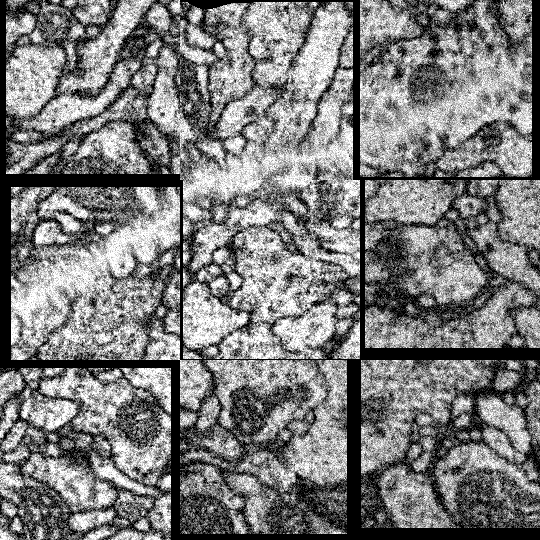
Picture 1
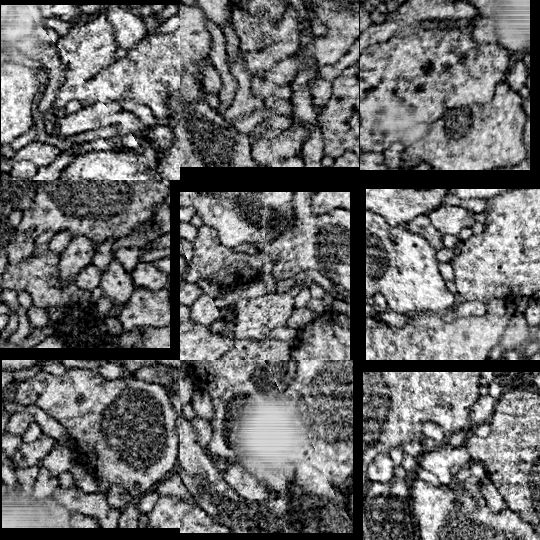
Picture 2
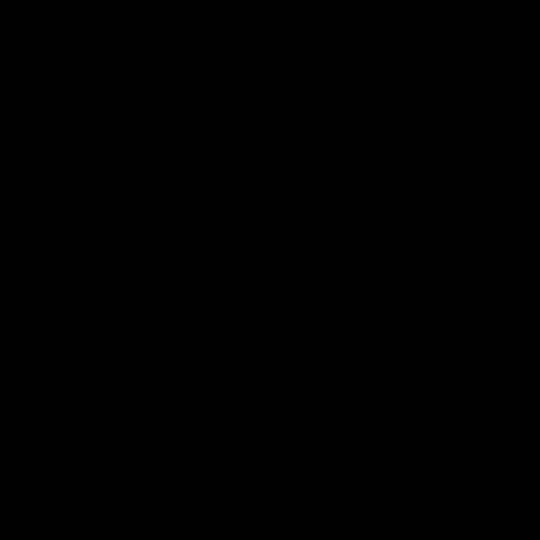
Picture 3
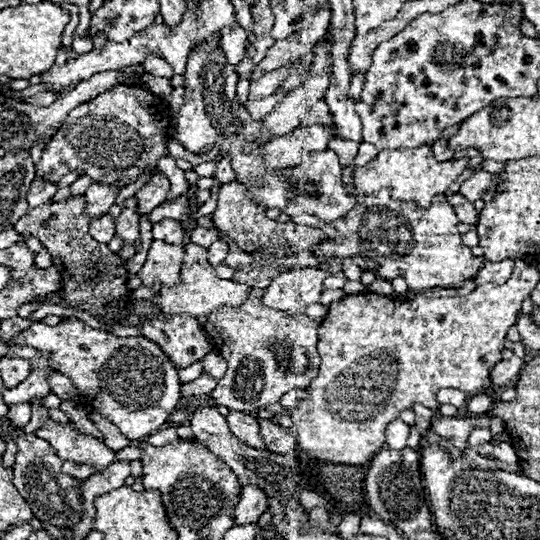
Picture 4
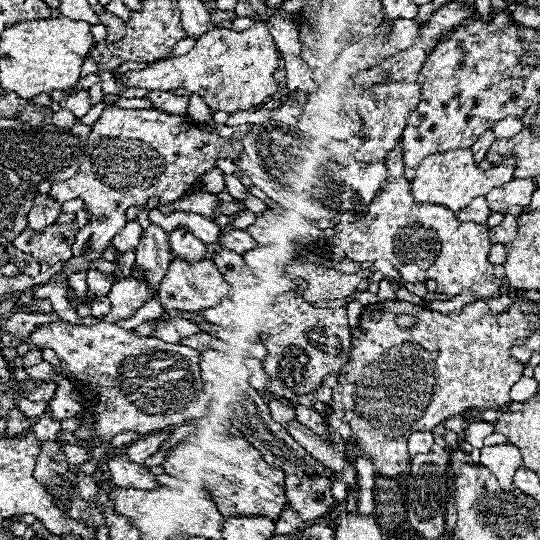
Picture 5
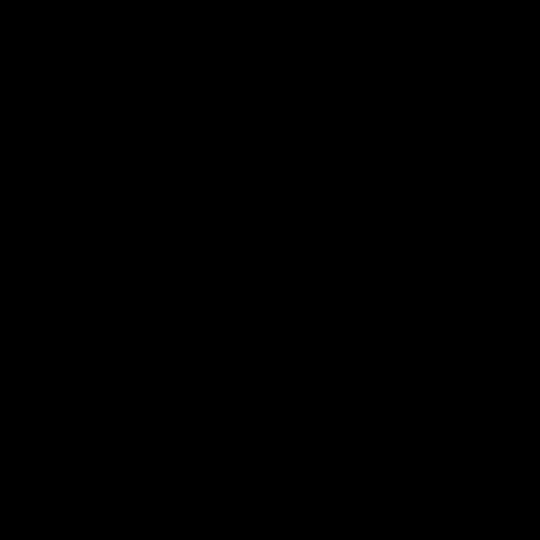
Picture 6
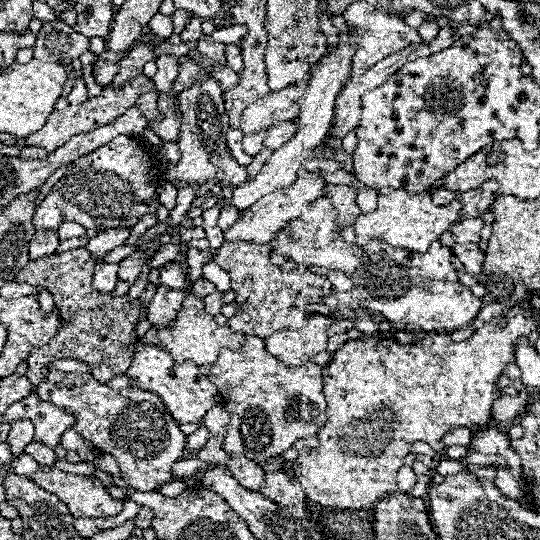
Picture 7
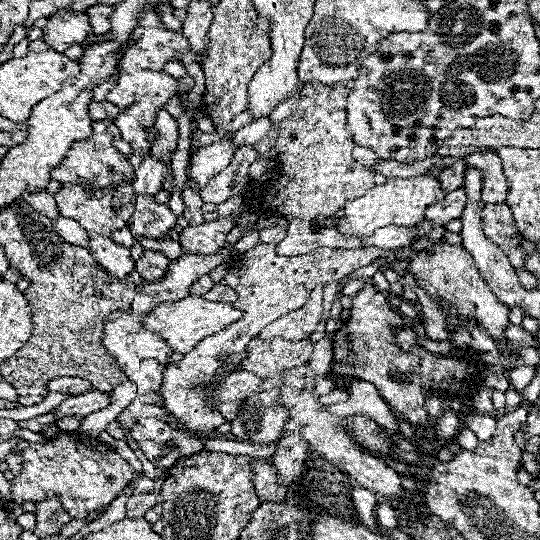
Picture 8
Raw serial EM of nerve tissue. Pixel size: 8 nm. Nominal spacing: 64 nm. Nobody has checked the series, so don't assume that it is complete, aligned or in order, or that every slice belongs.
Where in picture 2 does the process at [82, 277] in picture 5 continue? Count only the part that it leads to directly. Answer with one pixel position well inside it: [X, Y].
[37, 317]

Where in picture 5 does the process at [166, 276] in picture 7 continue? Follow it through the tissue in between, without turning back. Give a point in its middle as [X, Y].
[183, 244]

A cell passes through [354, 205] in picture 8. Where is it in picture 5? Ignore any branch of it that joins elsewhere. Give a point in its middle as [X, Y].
[450, 178]

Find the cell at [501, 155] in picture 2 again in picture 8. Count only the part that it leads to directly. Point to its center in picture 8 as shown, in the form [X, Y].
[495, 131]

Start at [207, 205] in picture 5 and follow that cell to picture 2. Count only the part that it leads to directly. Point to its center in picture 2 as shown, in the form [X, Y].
[128, 257]

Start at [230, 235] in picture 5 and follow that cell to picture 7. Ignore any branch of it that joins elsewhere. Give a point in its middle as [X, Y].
[205, 288]

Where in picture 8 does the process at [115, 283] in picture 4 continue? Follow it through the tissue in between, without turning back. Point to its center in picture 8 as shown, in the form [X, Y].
[69, 294]

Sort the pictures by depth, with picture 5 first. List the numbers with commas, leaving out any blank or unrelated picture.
5, 2, 4, 7, 1, 8

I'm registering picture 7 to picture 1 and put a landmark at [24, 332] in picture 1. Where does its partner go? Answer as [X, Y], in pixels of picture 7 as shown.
[8, 342]

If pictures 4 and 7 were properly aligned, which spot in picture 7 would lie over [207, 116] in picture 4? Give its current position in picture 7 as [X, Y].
[205, 166]

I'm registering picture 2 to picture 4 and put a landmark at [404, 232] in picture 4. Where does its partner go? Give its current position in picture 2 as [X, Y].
[374, 251]

